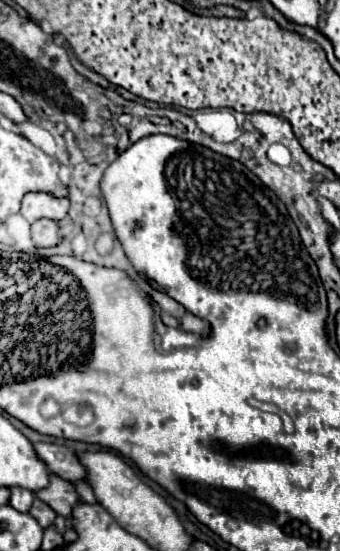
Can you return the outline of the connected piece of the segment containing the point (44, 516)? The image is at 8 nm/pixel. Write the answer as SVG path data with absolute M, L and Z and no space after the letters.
M38 497L34 499L34 505L32 505L32 509L30 509L30 515L40 523L40 527L50 527L50 525L54 525L54 519L56 519L56 513L44 503L44 501L40 501Z

